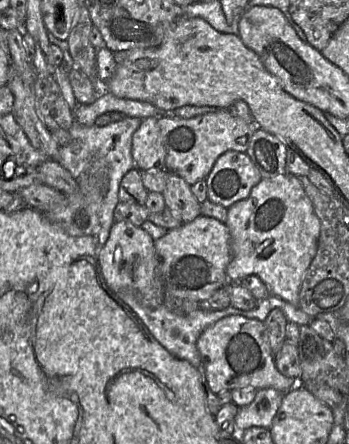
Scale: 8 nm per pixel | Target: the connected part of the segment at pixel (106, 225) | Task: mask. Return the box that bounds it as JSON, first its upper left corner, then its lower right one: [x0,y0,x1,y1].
[56,117,142,248]

